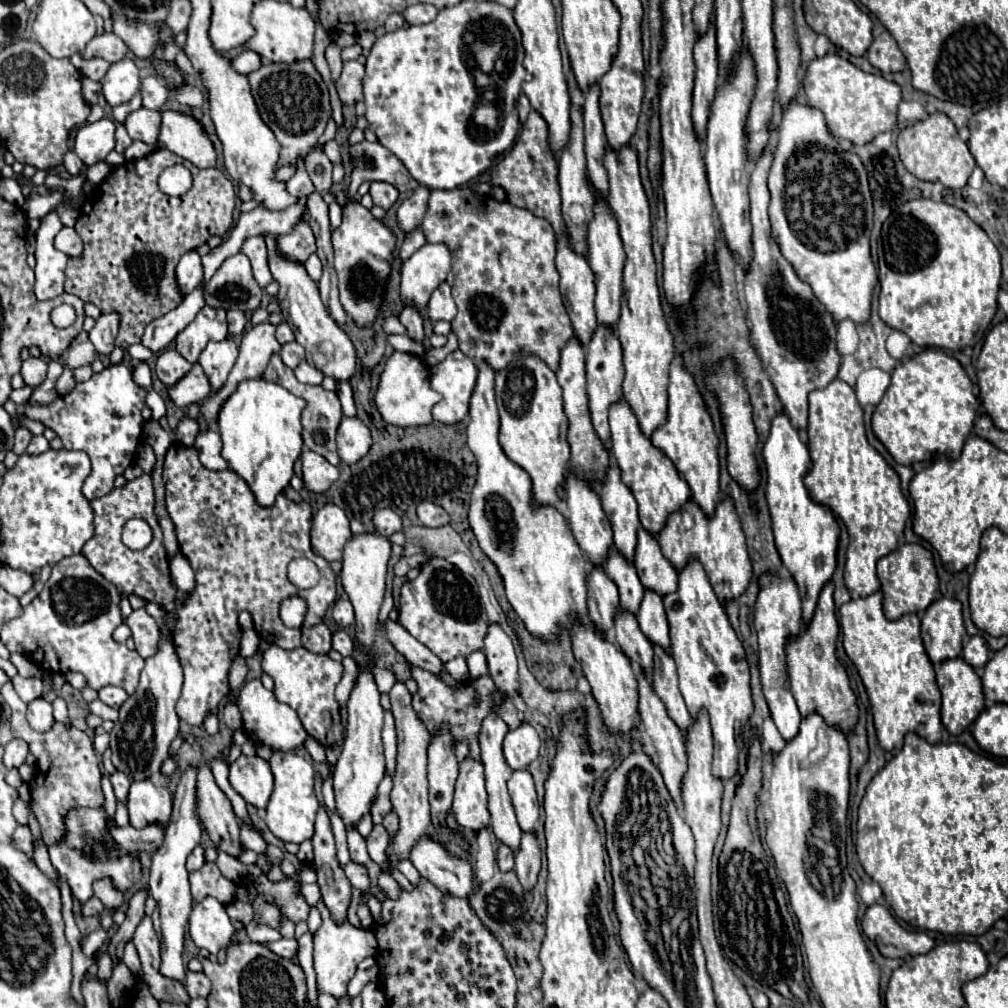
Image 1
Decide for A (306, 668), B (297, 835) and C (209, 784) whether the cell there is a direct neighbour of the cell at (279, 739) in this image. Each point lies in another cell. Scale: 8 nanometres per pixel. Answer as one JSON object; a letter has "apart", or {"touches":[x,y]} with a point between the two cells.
{"A":{"touches":[292,709]},"B":{"touches":[285,751]},"C":"apart"}

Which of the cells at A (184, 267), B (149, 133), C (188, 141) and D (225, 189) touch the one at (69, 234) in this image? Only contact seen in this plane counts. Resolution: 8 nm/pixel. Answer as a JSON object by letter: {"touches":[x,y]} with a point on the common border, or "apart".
{"A":"apart","B":"apart","C":"apart","D":{"touches":[82,243]}}

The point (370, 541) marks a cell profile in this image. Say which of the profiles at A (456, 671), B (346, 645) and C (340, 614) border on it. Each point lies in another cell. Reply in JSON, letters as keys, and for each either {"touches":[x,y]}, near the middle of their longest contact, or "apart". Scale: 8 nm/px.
{"A":"apart","B":{"touches":[355,642]},"C":{"touches":[352,607]}}

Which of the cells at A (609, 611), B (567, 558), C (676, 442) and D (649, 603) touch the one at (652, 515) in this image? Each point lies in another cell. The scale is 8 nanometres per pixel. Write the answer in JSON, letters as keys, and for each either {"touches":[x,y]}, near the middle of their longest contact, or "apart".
{"A":"apart","B":"apart","C":{"touches":[672,463]},"D":"apart"}

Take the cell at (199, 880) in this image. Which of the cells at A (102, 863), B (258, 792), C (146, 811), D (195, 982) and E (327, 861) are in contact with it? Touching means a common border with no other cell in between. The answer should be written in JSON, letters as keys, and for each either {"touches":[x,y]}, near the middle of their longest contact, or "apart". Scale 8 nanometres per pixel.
{"A":"apart","B":"apart","C":"apart","D":"apart","E":"apart"}

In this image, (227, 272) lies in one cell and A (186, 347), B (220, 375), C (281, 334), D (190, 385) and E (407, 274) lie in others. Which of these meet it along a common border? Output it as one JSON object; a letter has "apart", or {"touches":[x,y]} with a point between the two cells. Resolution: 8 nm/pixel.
{"A":{"touches":[216,308]},"B":"apart","C":"apart","D":"apart","E":"apart"}

